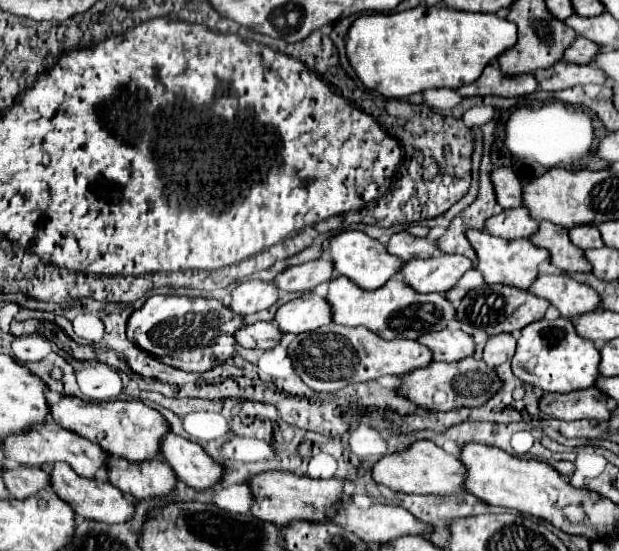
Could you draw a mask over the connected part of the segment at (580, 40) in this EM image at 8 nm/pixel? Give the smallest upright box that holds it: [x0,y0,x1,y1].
[565,37,599,65]

